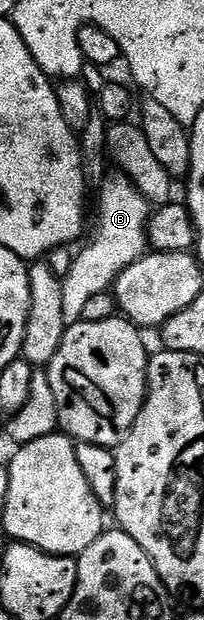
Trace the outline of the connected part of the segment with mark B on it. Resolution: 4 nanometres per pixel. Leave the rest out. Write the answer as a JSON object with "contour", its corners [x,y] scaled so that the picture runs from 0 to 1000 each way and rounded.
{"contour":[[[583,277],[515,285],[490,300],[490,321],[471,326],[471,373],[431,397],[387,398],[343,439],[309,444],[304,477],[314,479],[314,511],[338,521],[397,518],[412,498],[446,481],[471,481],[564,453],[613,431],[730,408],[725,348],[735,327],[647,298],[632,287]]]}

